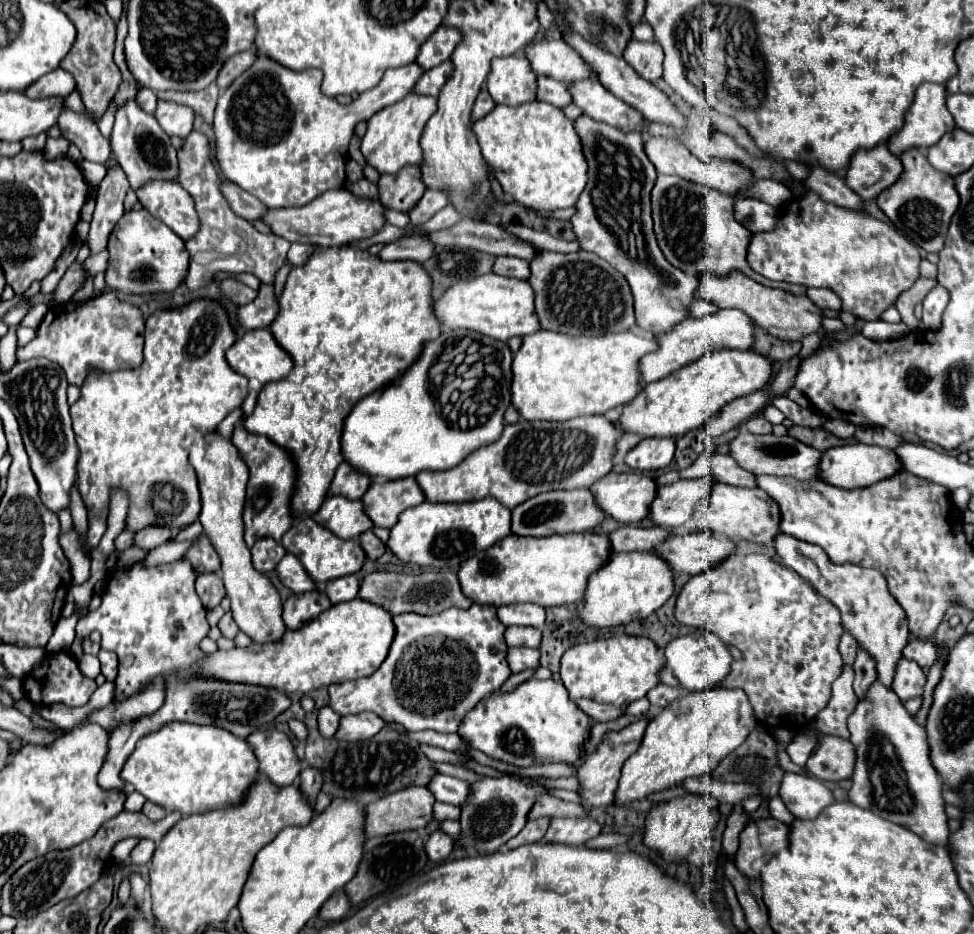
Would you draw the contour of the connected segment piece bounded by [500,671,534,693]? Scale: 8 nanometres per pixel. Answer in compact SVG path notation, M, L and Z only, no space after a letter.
M522 671L522 673L518 673L518 675L510 675L510 677L508 677L508 681L500 687L500 693L504 693L504 691L510 691L510 689L518 687L522 681L530 679L530 677L532 677L532 673L534 673L534 671Z

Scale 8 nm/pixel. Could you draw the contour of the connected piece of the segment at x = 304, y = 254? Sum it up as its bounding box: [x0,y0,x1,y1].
[288,243,310,265]

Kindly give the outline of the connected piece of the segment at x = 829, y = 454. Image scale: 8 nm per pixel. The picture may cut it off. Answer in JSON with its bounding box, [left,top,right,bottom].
[818,443,900,489]

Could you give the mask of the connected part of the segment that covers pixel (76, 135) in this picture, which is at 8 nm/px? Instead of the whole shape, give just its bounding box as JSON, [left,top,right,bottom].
[58,109,112,165]

